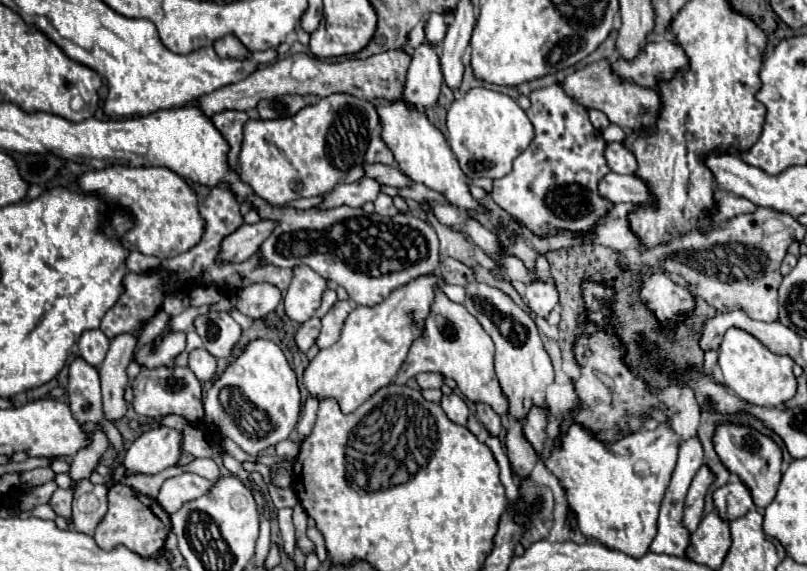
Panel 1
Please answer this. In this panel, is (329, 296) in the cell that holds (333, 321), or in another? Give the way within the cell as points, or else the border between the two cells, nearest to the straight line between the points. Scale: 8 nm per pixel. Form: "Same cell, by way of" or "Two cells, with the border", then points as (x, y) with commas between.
Two cells, with the border (320, 318), (323, 318), (333, 308), (333, 305), (338, 300)

